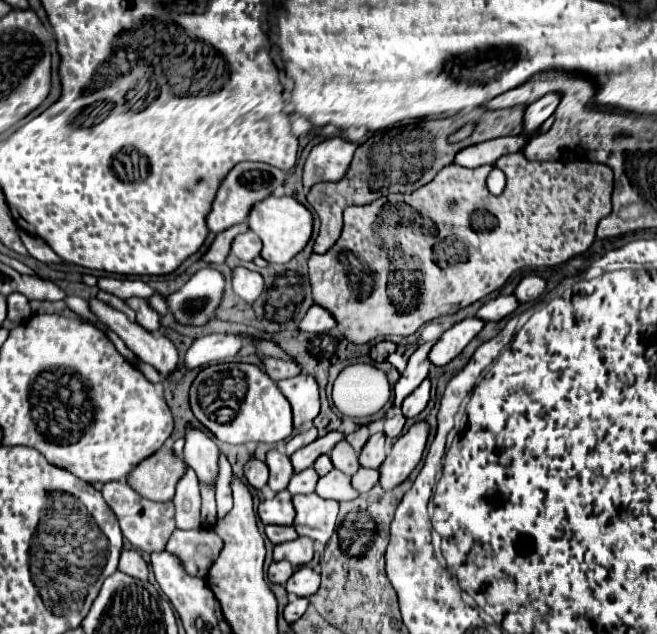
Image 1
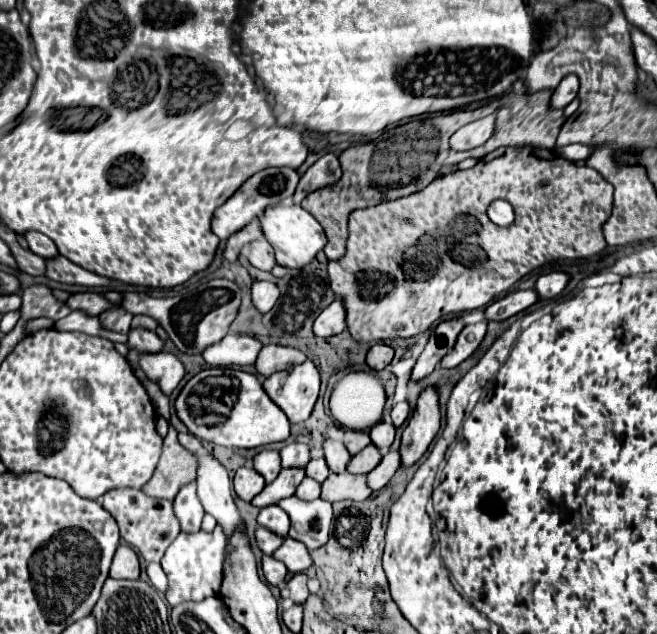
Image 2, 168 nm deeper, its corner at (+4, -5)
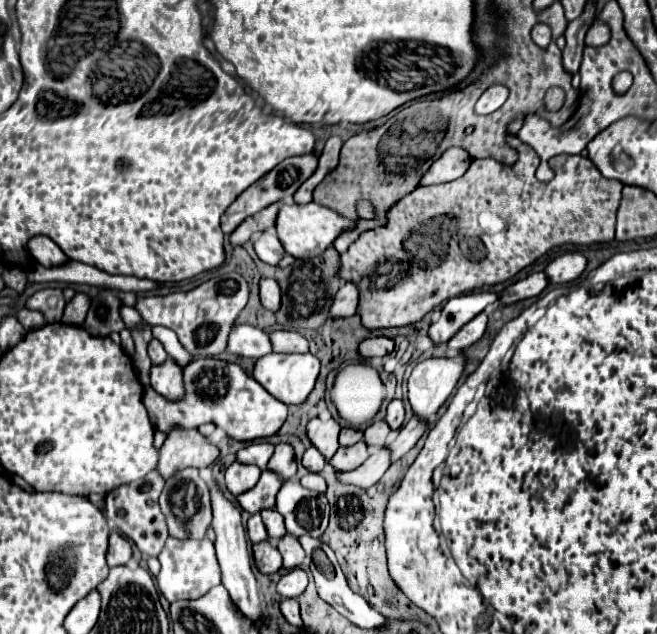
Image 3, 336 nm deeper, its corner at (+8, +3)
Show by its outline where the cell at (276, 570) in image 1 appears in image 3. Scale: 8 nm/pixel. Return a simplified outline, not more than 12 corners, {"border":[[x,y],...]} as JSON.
{"border":[[270,541],[254,543],[260,573],[280,571],[280,551]]}

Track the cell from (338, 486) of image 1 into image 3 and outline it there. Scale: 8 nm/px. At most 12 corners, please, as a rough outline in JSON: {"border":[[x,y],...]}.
{"border":[[382,447],[364,465],[336,473],[344,483],[372,487],[386,473],[390,449]]}

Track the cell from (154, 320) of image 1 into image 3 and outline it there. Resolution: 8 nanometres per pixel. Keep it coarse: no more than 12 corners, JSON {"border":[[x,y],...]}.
{"border":[[158,339],[148,345],[153,365],[162,364],[167,353]]}

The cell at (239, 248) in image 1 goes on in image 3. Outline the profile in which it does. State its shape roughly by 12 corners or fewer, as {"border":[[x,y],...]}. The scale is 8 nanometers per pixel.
{"border":[[274,231],[254,239],[258,257],[268,265],[278,265],[286,255]]}

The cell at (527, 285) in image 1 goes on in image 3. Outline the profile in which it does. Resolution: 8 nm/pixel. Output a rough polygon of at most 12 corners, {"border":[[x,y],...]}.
{"border":[[578,251],[564,253],[546,267],[550,283],[570,283],[588,263]]}

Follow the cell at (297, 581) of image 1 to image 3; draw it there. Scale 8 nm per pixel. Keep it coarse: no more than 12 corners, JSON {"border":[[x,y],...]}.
{"border":[[292,569],[278,581],[282,597],[298,597],[308,585],[304,569]]}

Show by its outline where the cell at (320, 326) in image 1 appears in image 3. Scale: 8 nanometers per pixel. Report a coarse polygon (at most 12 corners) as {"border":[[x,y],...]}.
{"border":[[344,283],[330,317],[350,317],[358,307],[354,283]]}

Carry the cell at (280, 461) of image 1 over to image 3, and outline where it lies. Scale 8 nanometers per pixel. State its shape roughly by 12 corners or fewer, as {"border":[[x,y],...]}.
{"border":[[250,443],[236,453],[240,463],[266,469],[270,443]]}

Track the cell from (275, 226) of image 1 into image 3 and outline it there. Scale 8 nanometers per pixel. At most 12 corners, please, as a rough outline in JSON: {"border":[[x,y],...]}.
{"border":[[284,205],[276,229],[296,259],[322,255],[356,223],[330,207]]}

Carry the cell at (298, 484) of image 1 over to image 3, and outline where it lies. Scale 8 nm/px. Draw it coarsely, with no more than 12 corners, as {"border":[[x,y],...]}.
{"border":[[308,473],[300,481],[306,489],[326,493],[326,481],[318,473]]}

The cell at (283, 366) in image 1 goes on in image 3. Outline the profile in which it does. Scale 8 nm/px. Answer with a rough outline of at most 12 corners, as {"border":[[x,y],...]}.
{"border":[[296,331],[270,335],[276,353],[306,353],[308,341]]}

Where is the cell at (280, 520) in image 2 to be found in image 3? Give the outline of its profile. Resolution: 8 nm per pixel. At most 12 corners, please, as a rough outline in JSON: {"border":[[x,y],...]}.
{"border":[[264,509],[262,519],[270,539],[286,535],[284,517]]}

